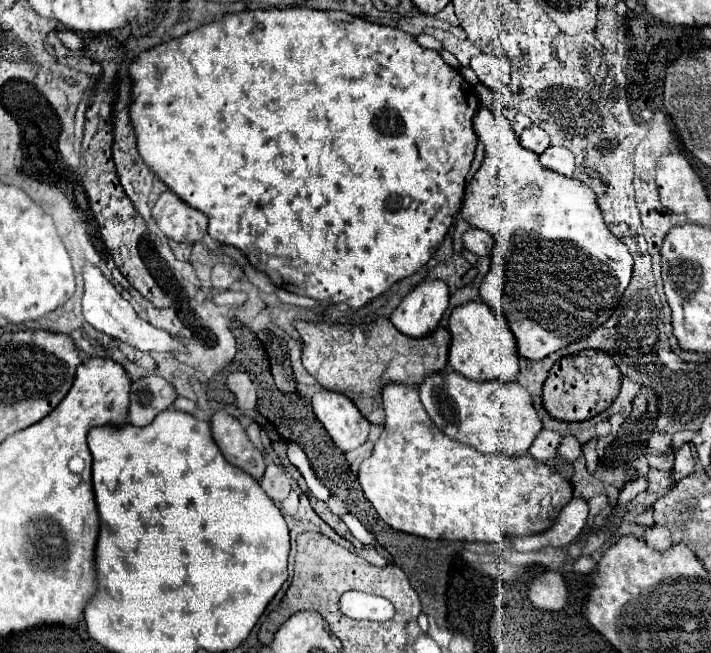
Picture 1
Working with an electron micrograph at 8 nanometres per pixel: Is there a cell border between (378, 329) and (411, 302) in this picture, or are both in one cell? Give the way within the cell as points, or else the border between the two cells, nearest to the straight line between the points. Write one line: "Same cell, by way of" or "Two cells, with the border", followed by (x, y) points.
Two cells, with the border (390, 317), (395, 328), (411, 338), (426, 336), (428, 333), (433, 332), (437, 326), (440, 326)

